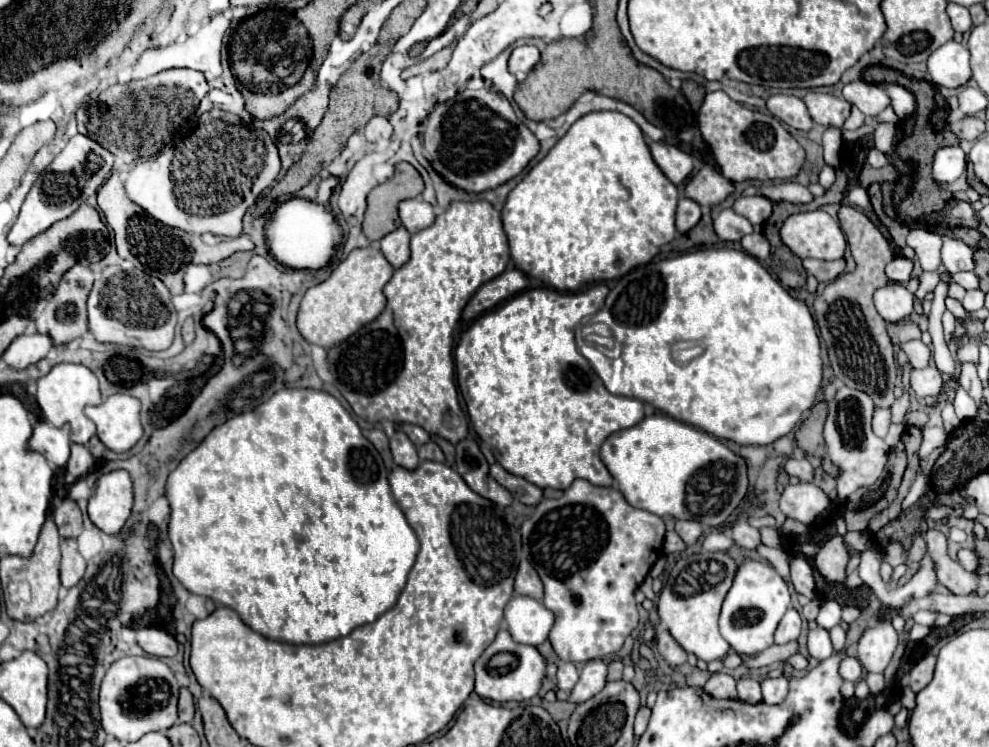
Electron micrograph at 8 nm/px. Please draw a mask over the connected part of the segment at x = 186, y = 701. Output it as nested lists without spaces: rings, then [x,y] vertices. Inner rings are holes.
[[[181,688],[181,694],[179,694],[179,720],[181,722],[193,722],[193,712],[195,712],[193,696],[187,688]]]

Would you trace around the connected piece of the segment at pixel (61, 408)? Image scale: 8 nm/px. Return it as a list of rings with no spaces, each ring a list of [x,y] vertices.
[[[57,364],[47,376],[37,380],[37,403],[41,409],[41,415],[49,424],[61,428],[69,424],[71,428],[71,442],[75,444],[87,444],[91,436],[95,434],[95,424],[87,420],[85,406],[99,406],[101,392],[97,376],[83,364]]]

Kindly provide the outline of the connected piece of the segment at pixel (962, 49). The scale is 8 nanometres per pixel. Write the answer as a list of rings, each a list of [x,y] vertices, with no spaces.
[[[949,40],[927,58],[927,68],[933,84],[937,86],[945,86],[945,88],[965,86],[971,78],[969,50],[967,46]]]

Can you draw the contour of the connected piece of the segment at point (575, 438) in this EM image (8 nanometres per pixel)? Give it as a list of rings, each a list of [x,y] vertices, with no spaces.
[[[597,284],[589,290],[581,290],[581,292],[559,292],[559,290],[553,290],[553,288],[531,288],[531,290],[525,290],[521,294],[517,294],[515,298],[507,300],[505,304],[481,314],[477,320],[473,320],[473,324],[461,334],[461,340],[455,348],[455,368],[457,368],[457,382],[459,382],[459,388],[461,388],[461,394],[465,398],[465,404],[467,404],[467,412],[469,412],[469,418],[471,418],[471,424],[475,428],[475,432],[479,434],[479,438],[483,442],[487,442],[497,458],[497,462],[509,472],[509,474],[515,474],[515,476],[521,476],[529,482],[533,482],[535,486],[539,488],[557,488],[557,490],[565,490],[571,486],[573,480],[577,478],[585,478],[589,480],[591,484],[595,486],[611,486],[611,474],[607,472],[605,464],[601,462],[599,458],[599,448],[603,444],[603,440],[607,436],[611,436],[613,432],[617,430],[623,430],[623,428],[631,428],[635,426],[639,420],[643,420],[643,402],[637,400],[637,398],[627,398],[627,396],[613,396],[607,392],[607,388],[603,386],[601,378],[593,372],[591,364],[587,362],[587,358],[583,358],[575,346],[575,326],[577,322],[581,322],[581,318],[585,316],[591,316],[595,312],[599,312],[599,308],[603,308],[603,300],[607,296],[609,288],[605,284]]]

